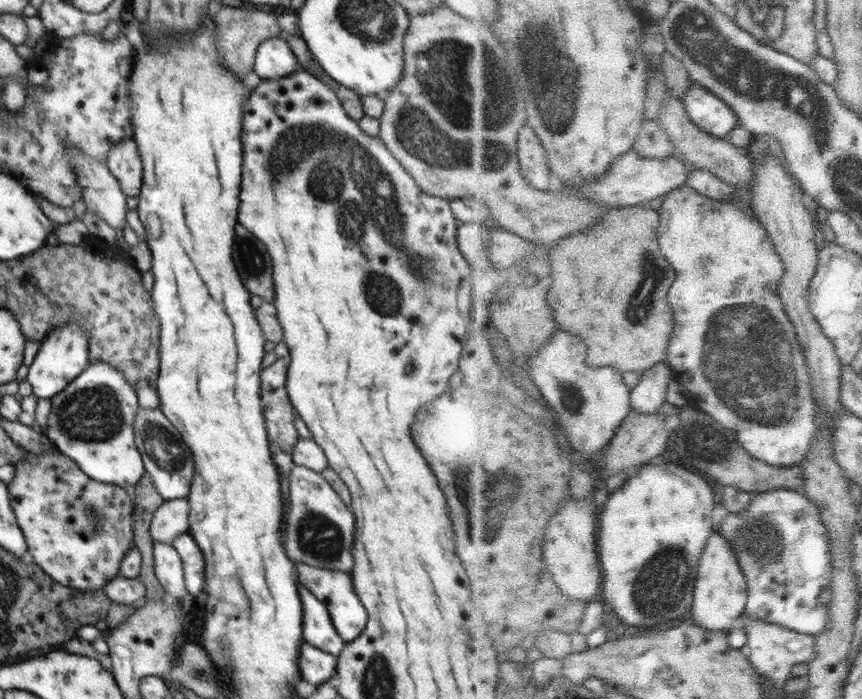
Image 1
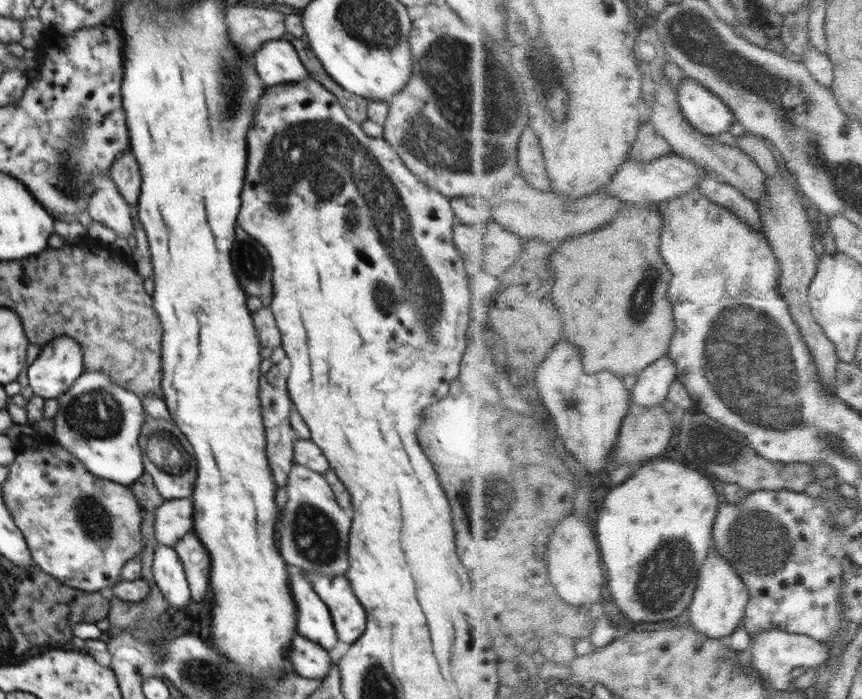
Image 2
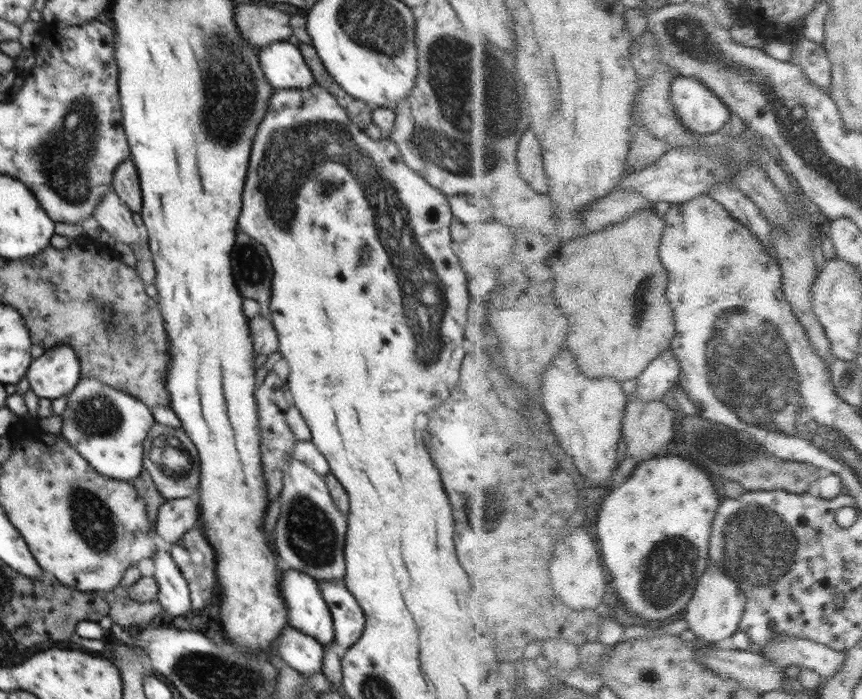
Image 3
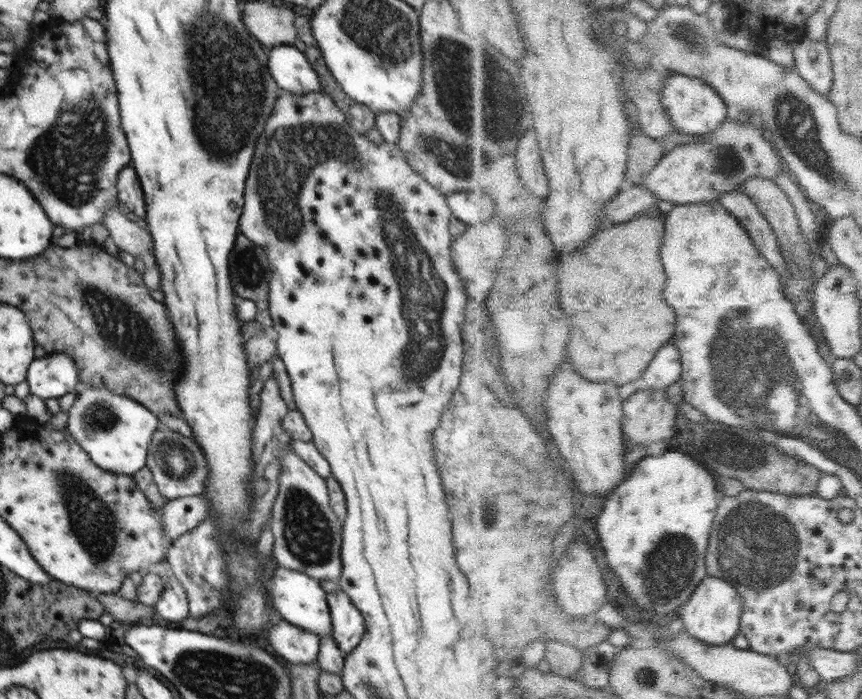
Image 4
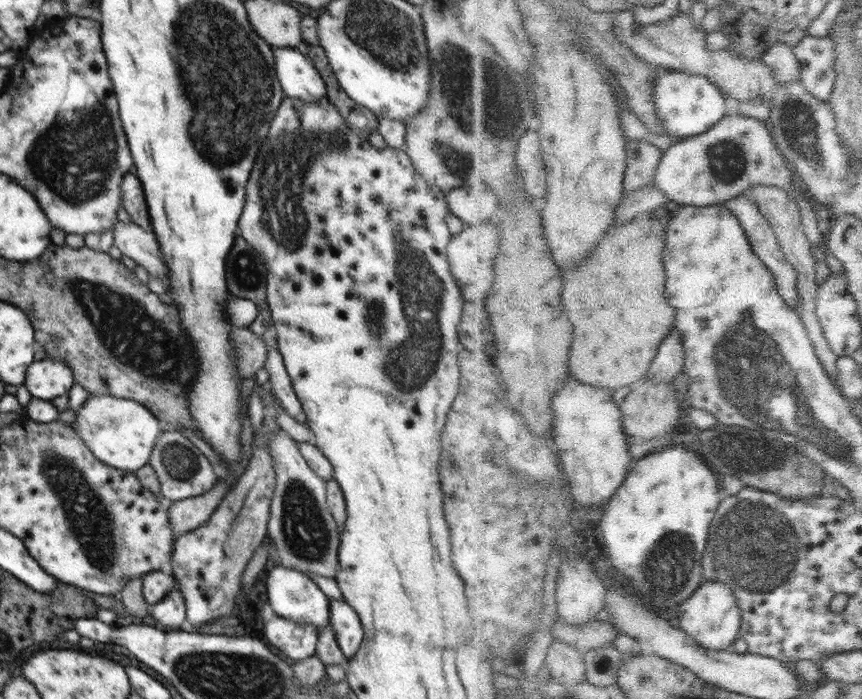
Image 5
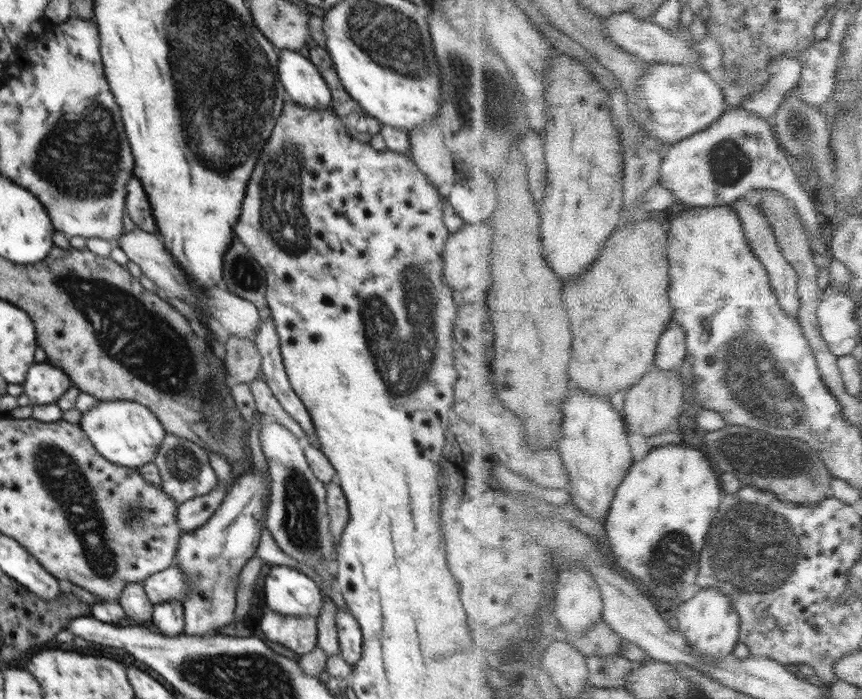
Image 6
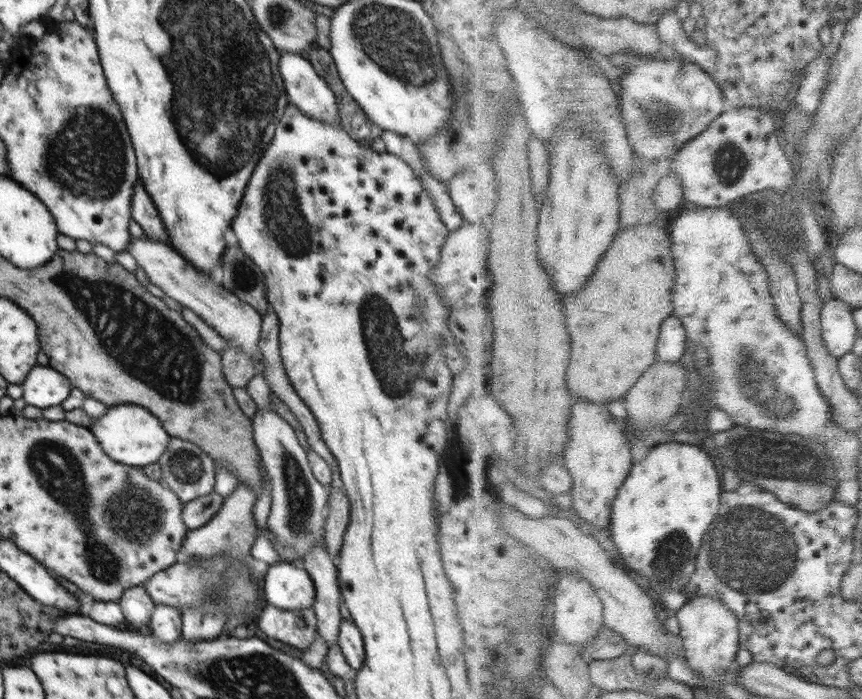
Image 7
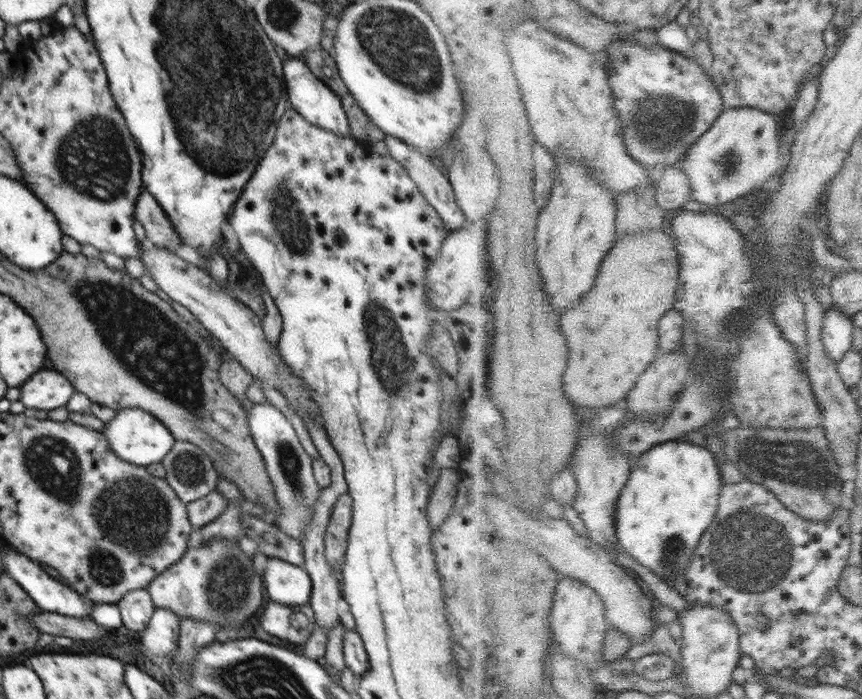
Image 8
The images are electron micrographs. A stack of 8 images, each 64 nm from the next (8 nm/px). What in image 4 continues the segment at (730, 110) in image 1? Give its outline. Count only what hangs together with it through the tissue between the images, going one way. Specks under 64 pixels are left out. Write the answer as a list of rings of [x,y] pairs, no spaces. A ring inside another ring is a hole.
[[[677,73],[666,80],[664,105],[672,115],[678,132],[710,136],[731,117],[730,106],[725,98],[706,80]]]

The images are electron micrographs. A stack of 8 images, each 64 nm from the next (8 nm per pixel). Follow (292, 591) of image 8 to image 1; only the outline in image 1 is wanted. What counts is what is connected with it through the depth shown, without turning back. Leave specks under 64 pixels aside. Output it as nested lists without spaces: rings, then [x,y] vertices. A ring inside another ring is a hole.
[[[299,581],[298,594],[302,601],[302,637],[310,646],[337,657],[345,642],[336,632],[328,608]]]

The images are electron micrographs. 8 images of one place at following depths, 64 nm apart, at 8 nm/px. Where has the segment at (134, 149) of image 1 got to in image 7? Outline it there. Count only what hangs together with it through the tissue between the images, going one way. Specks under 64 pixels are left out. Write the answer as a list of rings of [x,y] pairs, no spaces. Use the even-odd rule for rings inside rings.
[[[140,181],[133,188],[133,193],[132,218],[140,224],[144,233],[148,235],[148,238],[156,239],[164,243],[170,242],[170,236],[168,236],[164,222],[160,218],[160,212],[156,210],[152,198]]]

